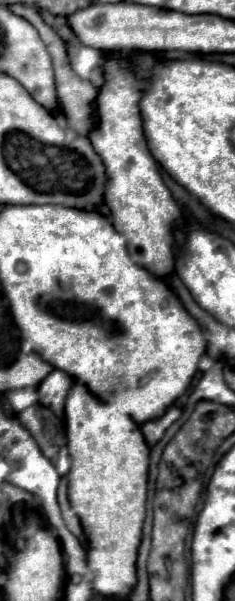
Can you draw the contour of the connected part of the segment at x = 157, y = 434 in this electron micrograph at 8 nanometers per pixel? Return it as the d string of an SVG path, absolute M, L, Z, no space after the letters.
M170 406L170 408L160 416L160 418L154 418L154 420L144 422L144 424L142 424L142 432L144 432L146 442L148 442L150 446L154 446L154 444L162 438L164 430L166 430L172 422L176 422L178 418L180 418L180 408Z

